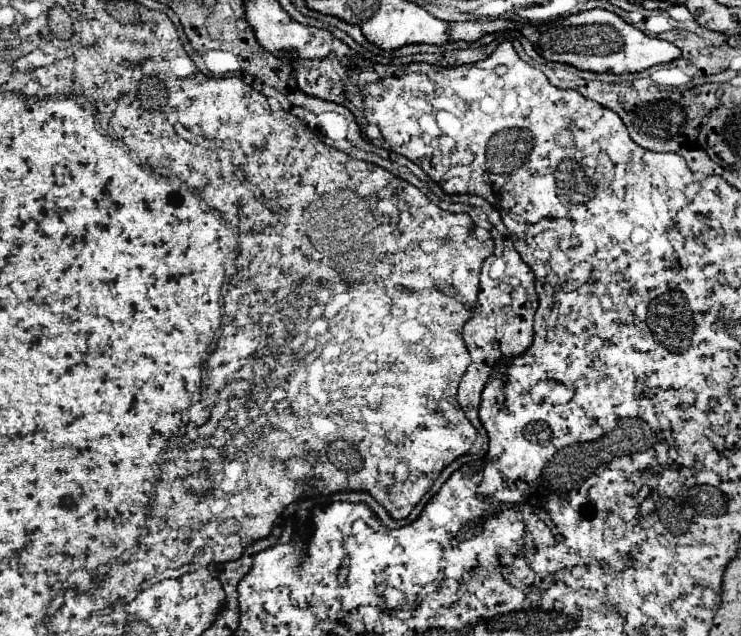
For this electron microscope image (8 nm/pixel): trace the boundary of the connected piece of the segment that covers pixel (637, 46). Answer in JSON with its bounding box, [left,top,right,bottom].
[523,10,681,74]

